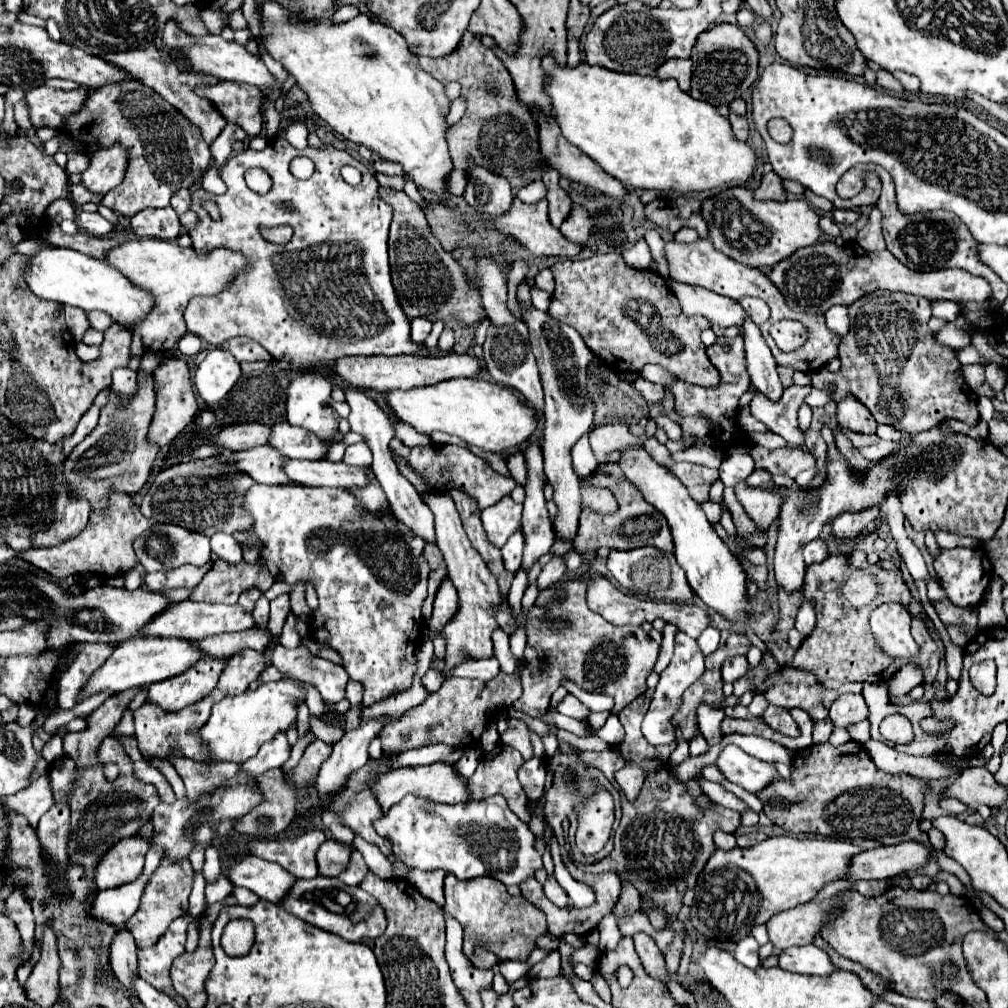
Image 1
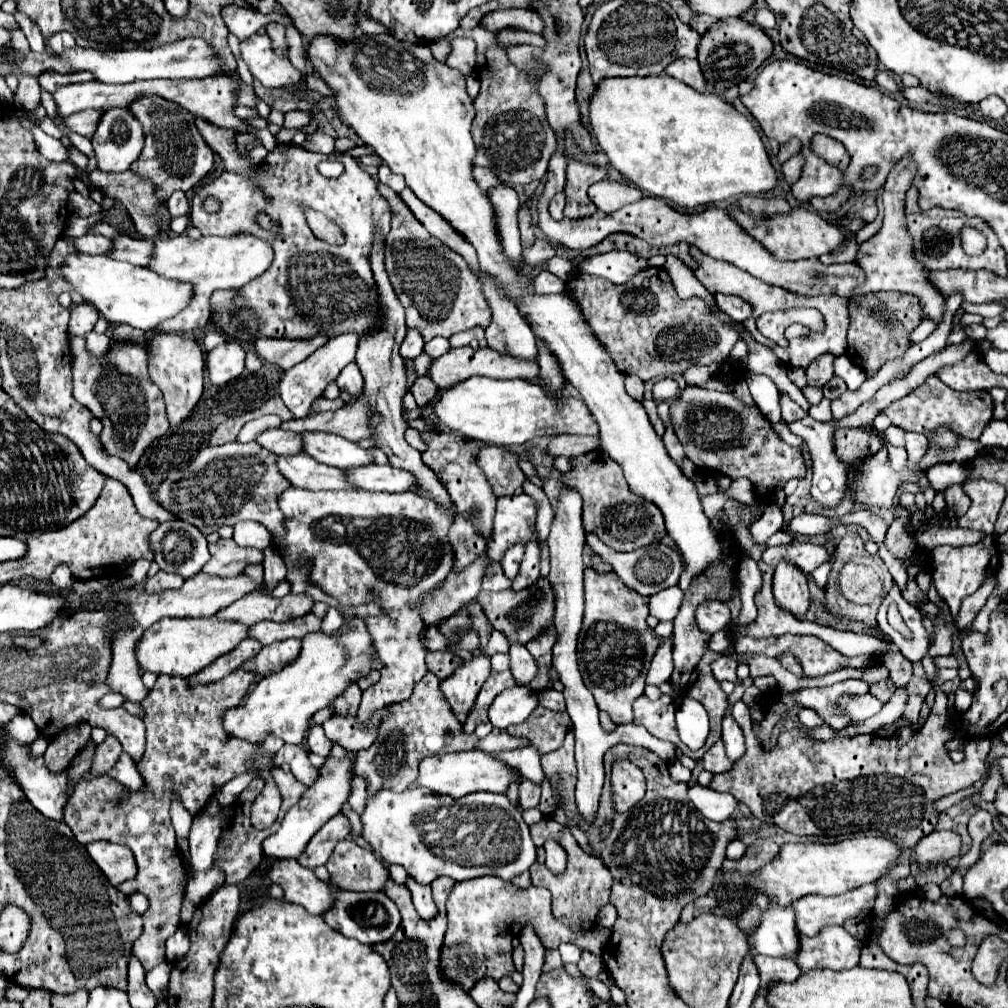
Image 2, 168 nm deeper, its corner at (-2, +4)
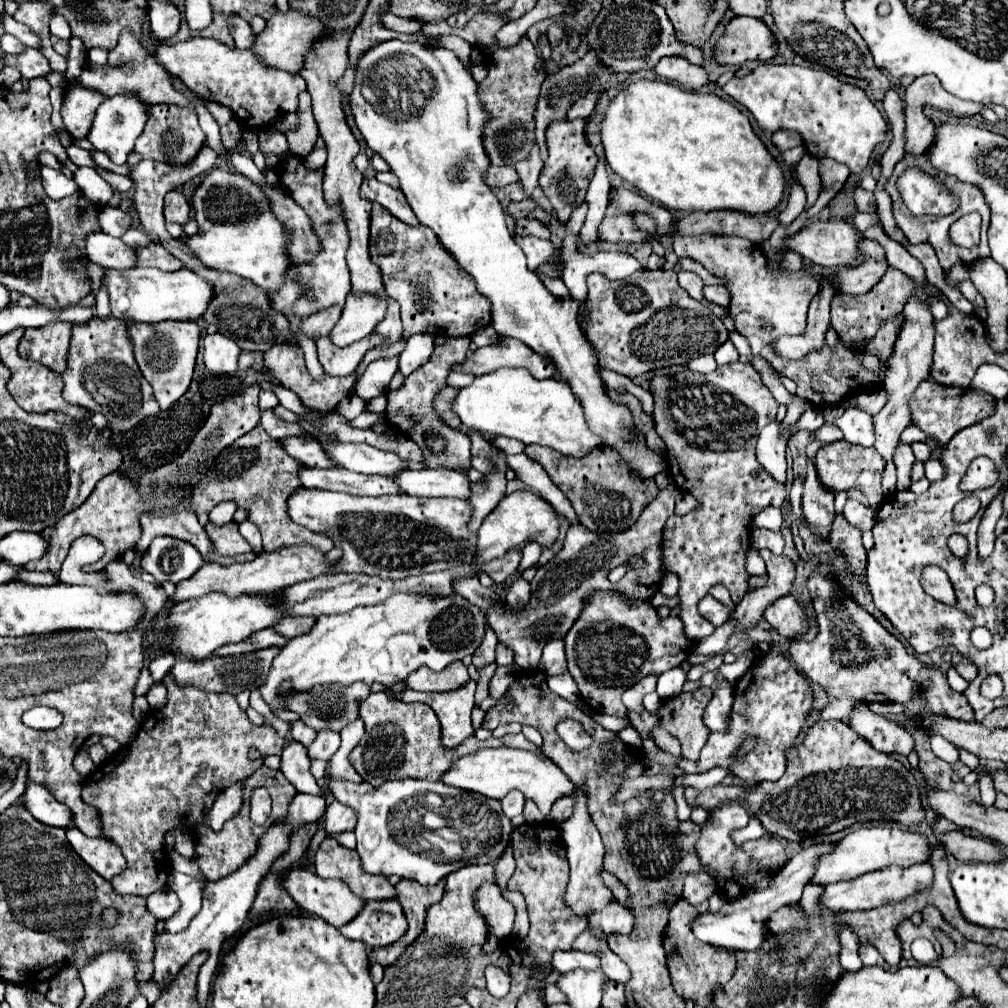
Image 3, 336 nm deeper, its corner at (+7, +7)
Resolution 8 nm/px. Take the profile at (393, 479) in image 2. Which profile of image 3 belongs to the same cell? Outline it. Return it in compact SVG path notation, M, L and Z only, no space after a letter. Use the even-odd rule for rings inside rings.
M420 469L398 471L390 477L406 495L418 497L460 497L468 499L470 479L464 473L450 469Z

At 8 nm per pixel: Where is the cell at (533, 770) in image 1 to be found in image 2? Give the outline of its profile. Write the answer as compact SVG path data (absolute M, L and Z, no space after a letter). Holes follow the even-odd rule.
M523 780L519 786L519 808L521 810L535 808L539 804L539 796L541 796L541 788L531 780Z

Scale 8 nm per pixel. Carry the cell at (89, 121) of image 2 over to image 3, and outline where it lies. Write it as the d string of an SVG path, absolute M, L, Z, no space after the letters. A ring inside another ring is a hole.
M80 85L64 87L64 105L62 105L62 119L66 125L66 131L74 139L82 139L88 135L94 111L104 101L104 97L98 91L82 89Z

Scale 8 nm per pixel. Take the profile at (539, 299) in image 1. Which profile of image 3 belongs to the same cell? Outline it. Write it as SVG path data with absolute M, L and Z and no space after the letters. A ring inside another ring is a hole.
M544 275L544 277L542 277L542 283L544 283L544 285L548 287L548 291L550 291L552 295L556 295L556 297L564 297L564 295L570 295L562 279L554 279L554 277L548 277L548 275Z

